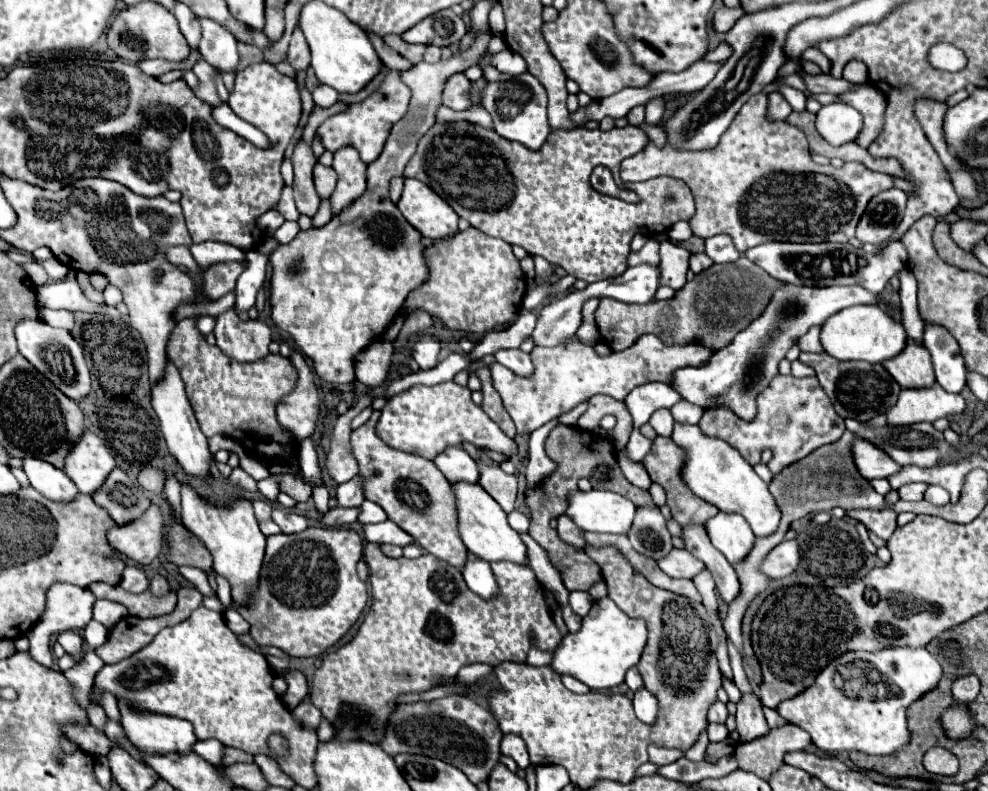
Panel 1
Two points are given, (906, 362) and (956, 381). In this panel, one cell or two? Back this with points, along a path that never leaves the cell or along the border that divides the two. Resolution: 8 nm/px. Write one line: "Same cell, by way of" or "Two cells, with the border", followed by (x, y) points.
Two cells, with the border (923, 345), (928, 349), (928, 352), (930, 352), (931, 354), (933, 371), (935, 372), (937, 383)

